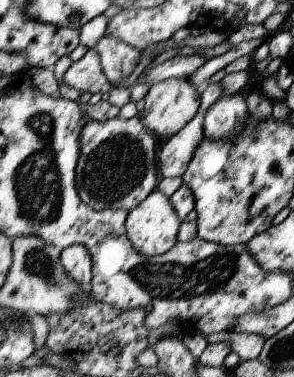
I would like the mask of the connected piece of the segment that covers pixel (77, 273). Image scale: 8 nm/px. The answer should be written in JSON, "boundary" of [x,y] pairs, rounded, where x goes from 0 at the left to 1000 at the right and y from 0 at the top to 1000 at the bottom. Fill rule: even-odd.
{"boundary":[[[248,647],[221,655],[204,679],[204,700],[218,716],[245,729],[245,737],[289,761],[310,761],[306,743],[316,743],[316,695],[306,668],[276,647]]]}

